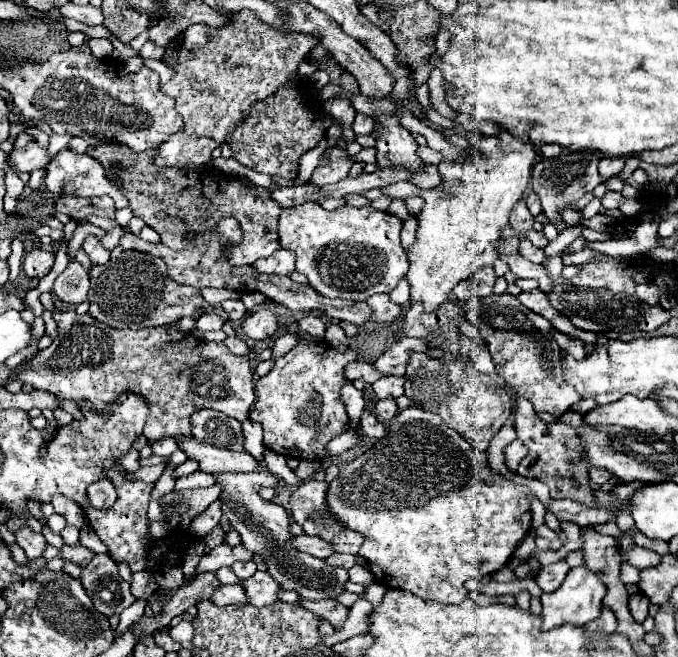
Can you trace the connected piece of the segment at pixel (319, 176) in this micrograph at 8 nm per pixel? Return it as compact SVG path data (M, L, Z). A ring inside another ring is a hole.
M330 149L330 155L328 155L328 161L324 165L320 165L318 169L314 169L312 173L312 183L316 185L328 185L328 183L336 183L344 177L348 177L348 171L350 171L350 165L352 161L348 159L348 151L346 149Z

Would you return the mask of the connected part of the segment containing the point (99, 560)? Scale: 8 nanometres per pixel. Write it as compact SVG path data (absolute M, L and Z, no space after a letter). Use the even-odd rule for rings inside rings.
M94 555L94 559L82 569L80 581L96 611L106 617L120 615L136 599L130 593L130 585L118 575L118 567L110 555Z

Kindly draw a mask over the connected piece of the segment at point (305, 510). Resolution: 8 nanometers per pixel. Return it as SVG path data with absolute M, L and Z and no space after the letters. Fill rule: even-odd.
M308 479L298 485L290 495L290 515L306 535L316 535L330 541L344 527L338 527L338 523L326 515L326 487L326 481L316 479Z

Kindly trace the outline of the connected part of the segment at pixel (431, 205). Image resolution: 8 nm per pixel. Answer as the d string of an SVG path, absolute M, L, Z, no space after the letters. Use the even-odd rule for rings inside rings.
M500 131L496 137L480 137L478 151L488 157L482 165L440 163L438 171L444 183L436 189L422 190L409 181L400 181L380 189L391 198L405 200L419 195L426 199L418 217L420 227L416 241L406 251L410 261L406 275L410 283L410 303L422 303L426 313L436 311L450 297L450 291L462 279L478 271L478 267L498 259L494 241L500 239L500 231L508 225L512 207L522 199L528 187L530 171L536 159L534 145L510 135L508 131ZM454 179L460 179L462 185L452 187L450 181ZM442 189L448 189L452 199L442 199Z

